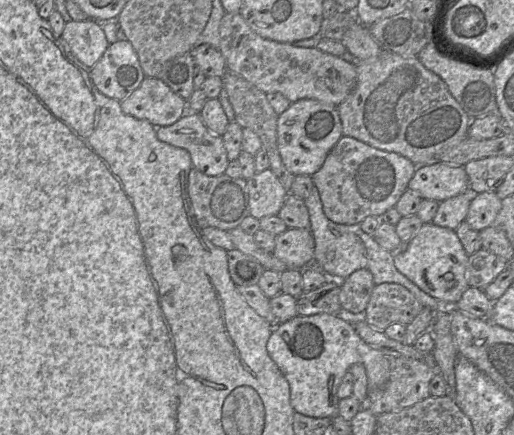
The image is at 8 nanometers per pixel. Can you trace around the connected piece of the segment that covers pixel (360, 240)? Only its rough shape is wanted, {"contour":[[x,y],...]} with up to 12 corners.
{"contour":[[315,186],[304,202],[322,271],[347,278],[368,269],[433,311],[443,307],[394,265],[359,224],[330,221]]}

